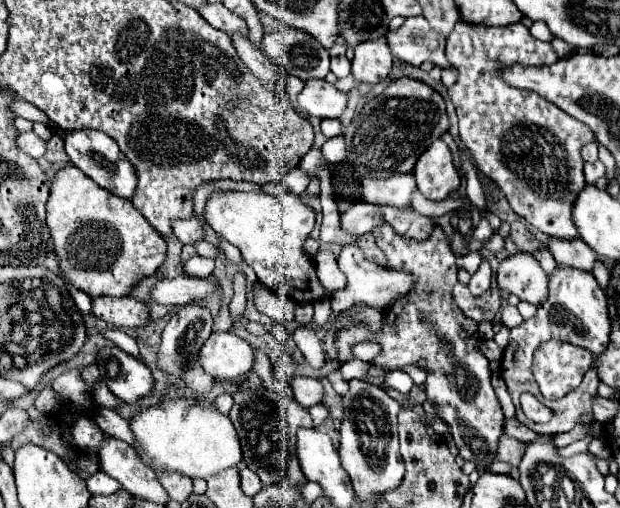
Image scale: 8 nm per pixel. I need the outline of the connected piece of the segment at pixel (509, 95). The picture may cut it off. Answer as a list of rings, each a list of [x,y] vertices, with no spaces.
[[[458,21],[446,41],[446,59],[452,65],[456,65],[456,69],[460,71],[460,77],[448,89],[448,95],[458,113],[460,139],[470,151],[476,167],[486,177],[490,177],[500,185],[514,213],[524,217],[530,225],[534,225],[548,237],[564,237],[564,239],[578,237],[576,227],[570,219],[570,209],[578,191],[586,185],[582,175],[580,147],[594,141],[594,133],[584,123],[578,123],[574,117],[566,115],[554,103],[542,99],[532,91],[520,91],[516,87],[510,87],[504,81],[500,81],[496,75],[496,65],[512,65],[512,63],[550,65],[558,61],[556,53],[552,51],[552,45],[534,39],[530,35],[530,29],[524,27],[522,23],[514,23],[506,27],[482,27],[482,25],[468,25],[464,21]]]

